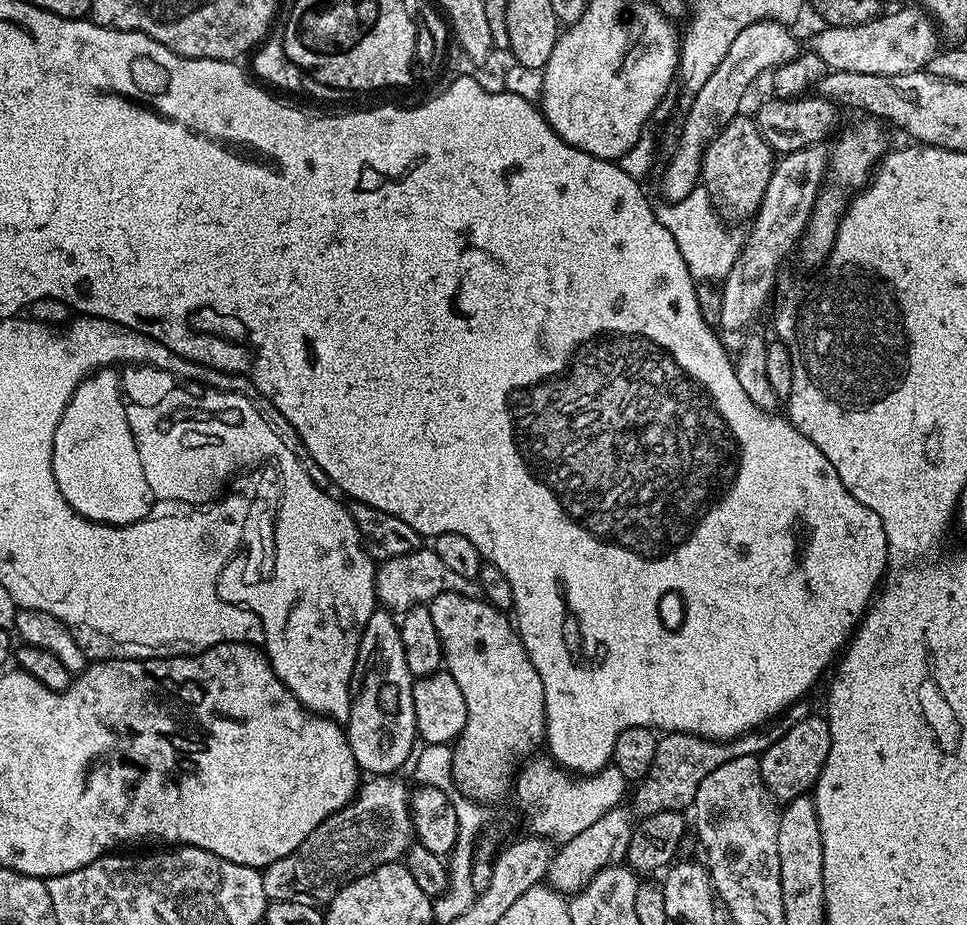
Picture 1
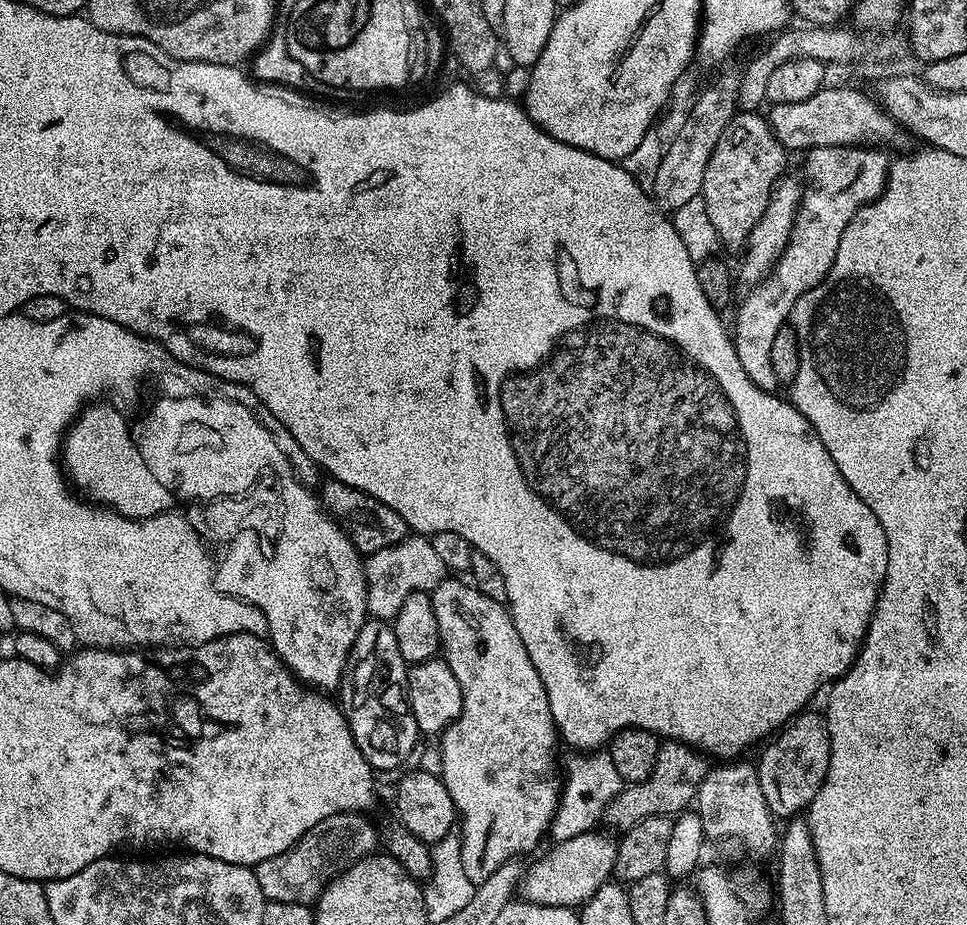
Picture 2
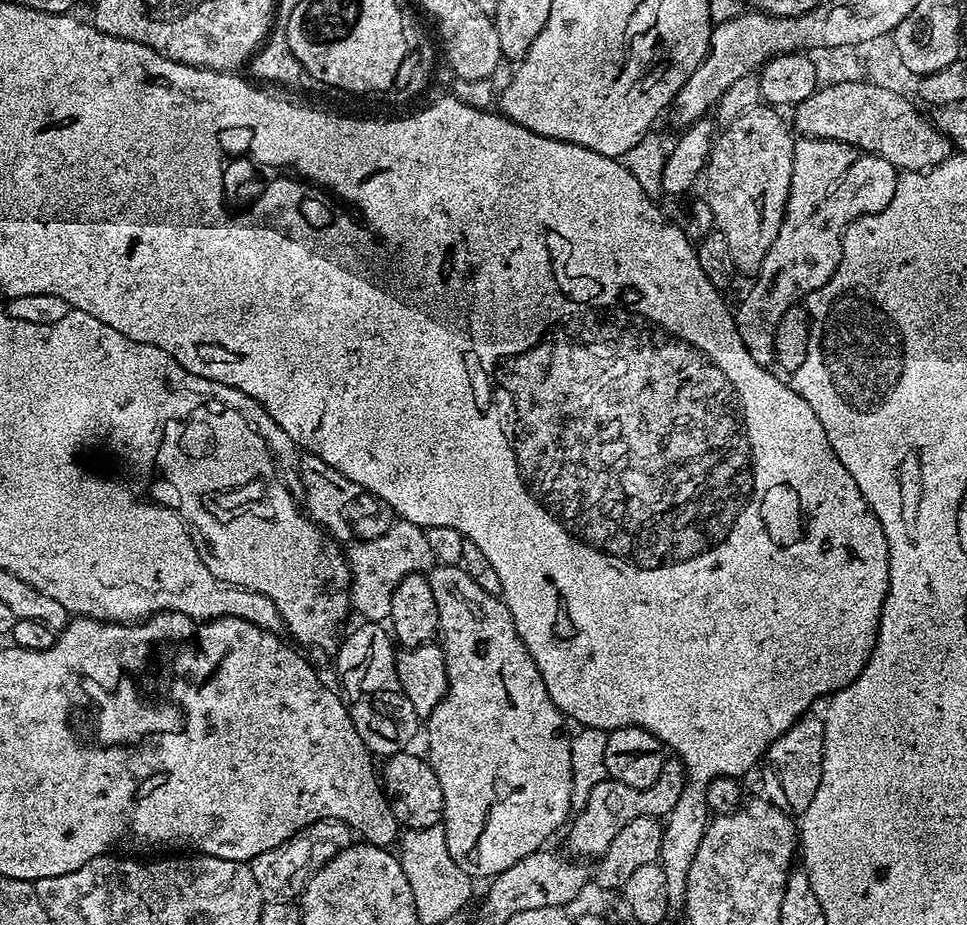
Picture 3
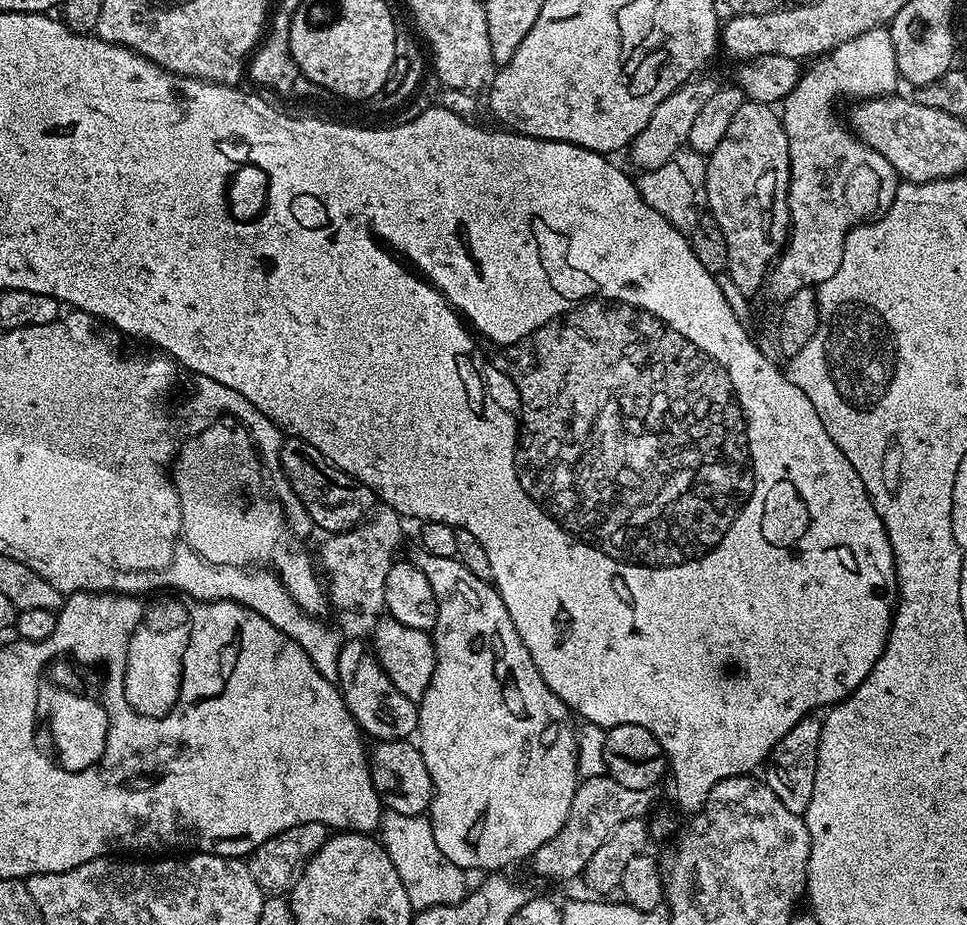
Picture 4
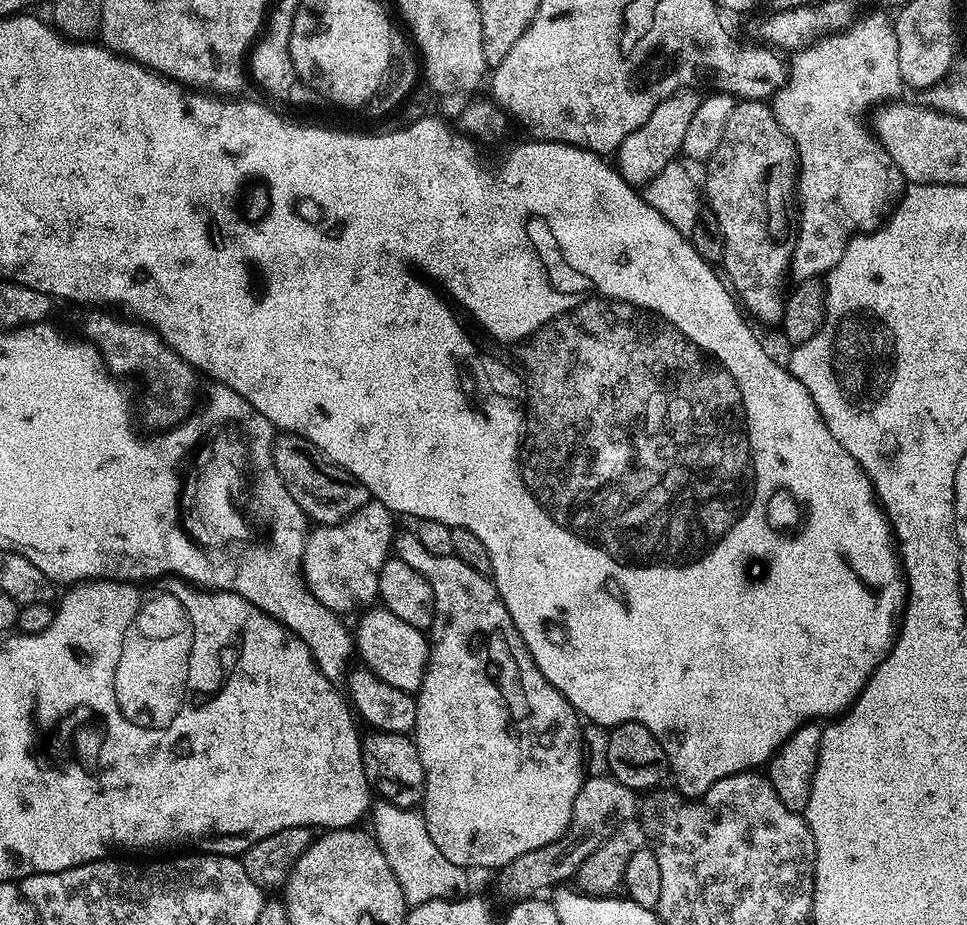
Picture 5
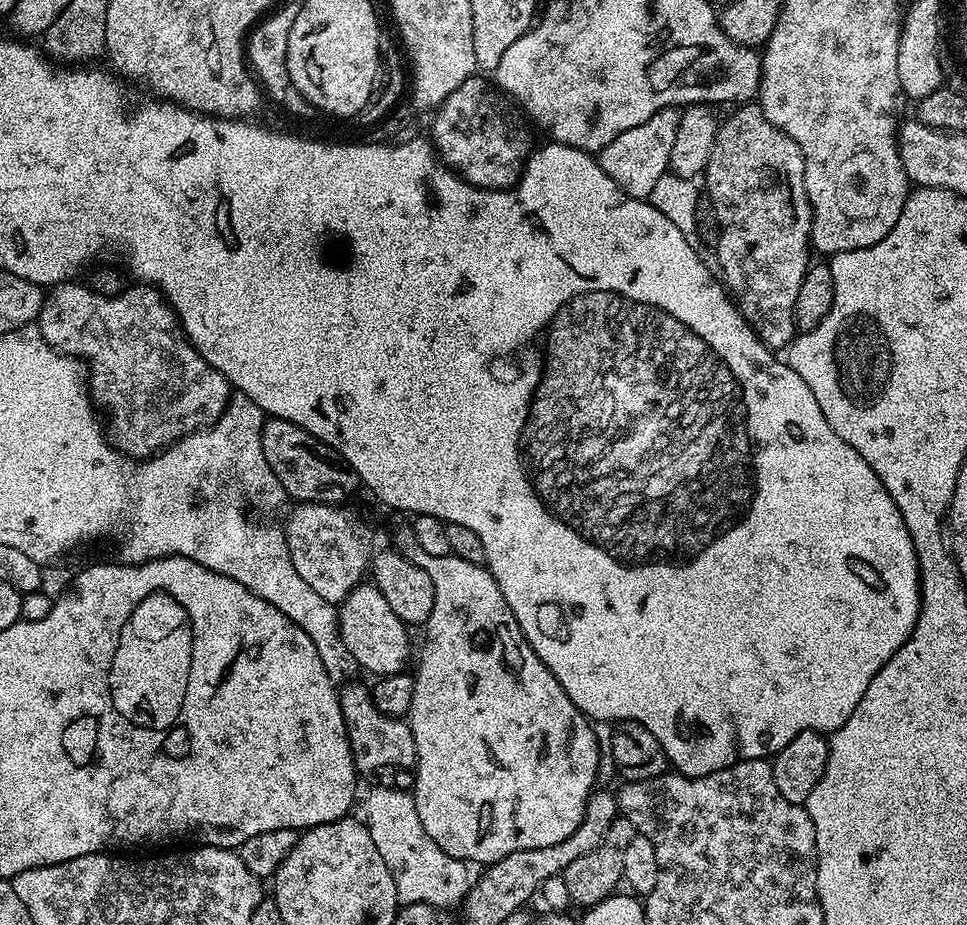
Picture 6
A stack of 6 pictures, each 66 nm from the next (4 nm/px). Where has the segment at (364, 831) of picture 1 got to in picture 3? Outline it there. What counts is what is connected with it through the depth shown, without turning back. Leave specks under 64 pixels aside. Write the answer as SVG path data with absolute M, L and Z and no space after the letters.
M319 820L308 824L286 842L274 846L274 850L266 850L250 861L254 882L258 882L258 890L263 894L265 901L295 901L303 894L304 887L310 882L312 875L352 843L352 829L340 820Z

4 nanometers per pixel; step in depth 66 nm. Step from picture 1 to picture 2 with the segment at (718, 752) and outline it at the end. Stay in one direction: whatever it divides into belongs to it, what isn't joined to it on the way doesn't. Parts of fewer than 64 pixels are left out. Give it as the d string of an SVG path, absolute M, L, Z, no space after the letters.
M665 739L662 744L662 762L656 769L637 784L624 786L607 806L606 820L617 824L620 830L633 828L651 816L675 817L695 801L696 791L706 778L710 760L703 751L684 744L681 740Z

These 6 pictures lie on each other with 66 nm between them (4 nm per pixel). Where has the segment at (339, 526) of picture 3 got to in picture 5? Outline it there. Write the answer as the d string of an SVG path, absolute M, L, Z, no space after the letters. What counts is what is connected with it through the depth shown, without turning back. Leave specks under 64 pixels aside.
M280 432L272 444L274 466L294 502L302 506L309 521L321 524L338 524L348 519L370 497L366 486L358 482L342 465L329 460L323 452L314 446L305 436L297 432Z

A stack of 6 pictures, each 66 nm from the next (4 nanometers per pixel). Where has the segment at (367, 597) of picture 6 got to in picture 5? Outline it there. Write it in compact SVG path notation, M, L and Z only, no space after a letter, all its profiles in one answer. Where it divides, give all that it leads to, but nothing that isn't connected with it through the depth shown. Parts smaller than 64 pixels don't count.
M383 606L369 607L361 616L364 617L357 622L356 628L354 624L354 648L359 659L360 656L364 659L365 666L376 675L373 677L379 683L401 688L404 692L419 692L428 665L429 637Z

